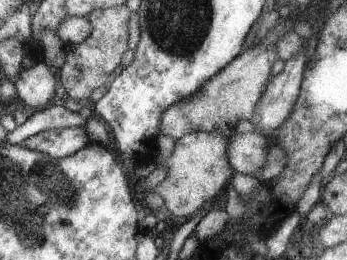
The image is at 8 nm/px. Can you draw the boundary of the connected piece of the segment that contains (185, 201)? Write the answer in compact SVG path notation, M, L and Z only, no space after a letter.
M206 131L189 132L175 142L174 150L172 150L172 155L169 158L164 158L156 153L156 163L168 166L169 174L165 180L153 189L153 192L157 192L162 196L168 213L180 216L180 218L184 218L184 216L188 218L199 212L206 204L211 202L216 194L220 194L220 190L226 188L226 184L232 182L235 170L232 168L227 153L230 134L232 133L220 135Z

